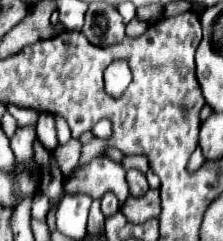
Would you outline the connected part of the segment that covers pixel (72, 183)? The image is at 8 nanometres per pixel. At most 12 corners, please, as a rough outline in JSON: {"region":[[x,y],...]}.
{"region":[[110,157],[68,177],[66,193],[92,199],[114,193],[120,207],[130,197],[124,169]]}

